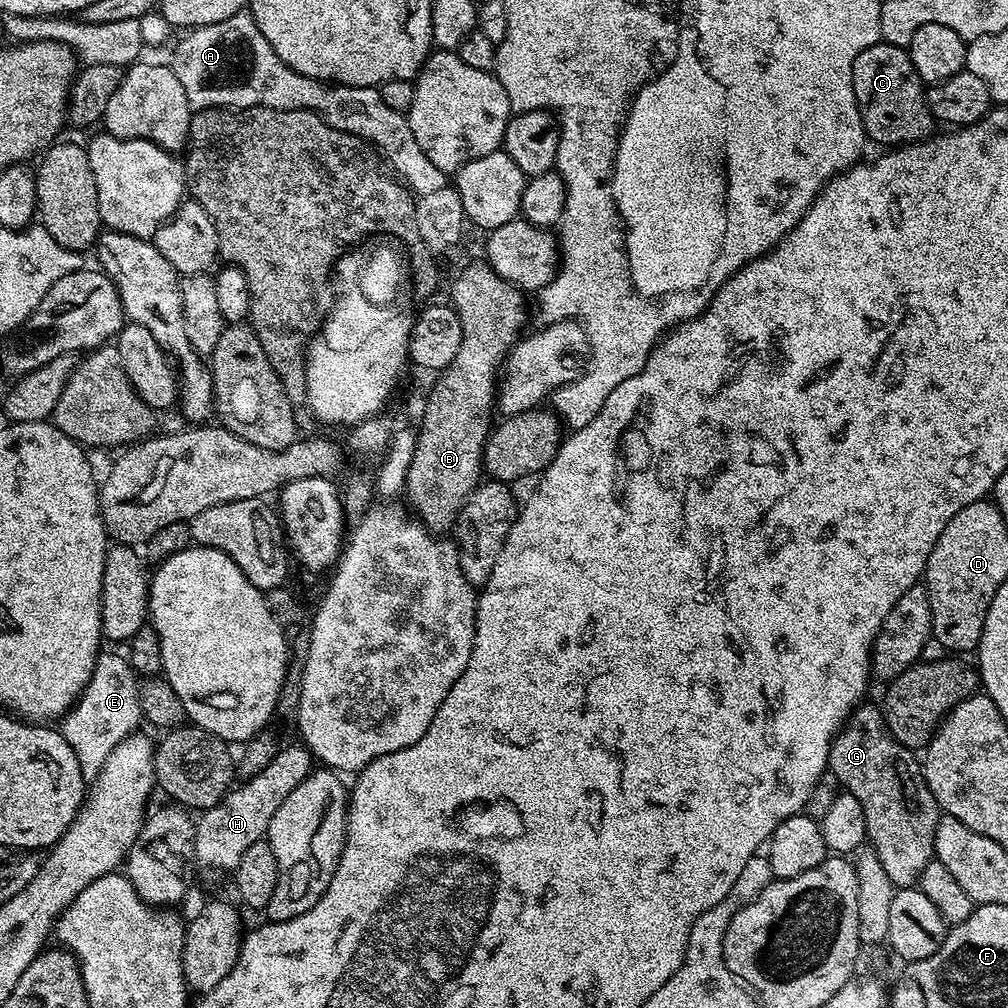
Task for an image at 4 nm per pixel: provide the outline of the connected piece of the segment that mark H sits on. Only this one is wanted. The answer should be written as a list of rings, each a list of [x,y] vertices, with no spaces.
[[[293,742],[278,754],[278,758],[274,758],[274,762],[270,762],[270,766],[266,766],[266,770],[262,770],[257,776],[251,777],[241,788],[233,787],[227,793],[223,800],[217,804],[199,813],[196,820],[196,837],[194,838],[194,850],[196,851],[196,863],[201,869],[209,868],[212,872],[228,872],[235,873],[242,853],[249,846],[254,846],[254,842],[265,839],[270,826],[270,818],[274,818],[274,814],[278,810],[278,806],[282,806],[282,802],[286,802],[286,798],[302,781],[314,771],[314,757],[303,743]]]

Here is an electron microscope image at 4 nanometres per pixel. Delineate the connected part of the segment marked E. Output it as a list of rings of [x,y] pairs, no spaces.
[[[101,651],[94,662],[94,674],[90,674],[90,682],[82,690],[76,703],[64,713],[58,730],[70,742],[70,750],[74,750],[74,758],[78,758],[78,766],[82,766],[85,781],[91,782],[100,773],[100,768],[110,758],[110,752],[118,742],[133,735],[142,724],[139,706],[138,677],[128,665],[127,655],[116,652]]]

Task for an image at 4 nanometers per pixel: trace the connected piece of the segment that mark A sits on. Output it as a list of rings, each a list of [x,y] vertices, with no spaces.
[[[247,10],[239,12],[222,22],[214,22],[201,28],[185,31],[181,36],[184,37],[180,41],[178,41],[179,39],[175,41],[175,44],[177,43],[176,50],[172,60],[170,59],[170,67],[174,70],[178,82],[182,84],[187,102],[193,111],[208,108],[230,108],[233,110],[237,108],[308,109],[318,113],[328,125],[334,126],[335,129],[349,132],[372,144],[381,152],[387,165],[394,168],[392,170],[403,179],[405,185],[417,197],[441,190],[448,184],[447,173],[435,166],[434,162],[423,153],[422,146],[415,141],[407,115],[386,105],[375,85],[370,87],[334,85],[290,70],[278,58],[278,54],[275,54],[270,42],[266,42],[266,38],[262,38],[262,30],[258,30],[251,12]]]

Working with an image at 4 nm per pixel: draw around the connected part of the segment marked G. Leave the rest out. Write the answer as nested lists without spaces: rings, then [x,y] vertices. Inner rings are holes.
[[[864,702],[853,708],[847,725],[832,739],[827,771],[834,774],[843,791],[862,802],[862,814],[866,814],[867,843],[882,862],[890,882],[897,888],[911,888],[919,881],[922,870],[926,870],[926,866],[934,858],[934,830],[942,813],[936,805],[934,794],[930,794],[930,786],[926,786],[924,769],[917,753],[893,738],[885,725],[883,711],[877,705],[875,708],[868,703]]]

